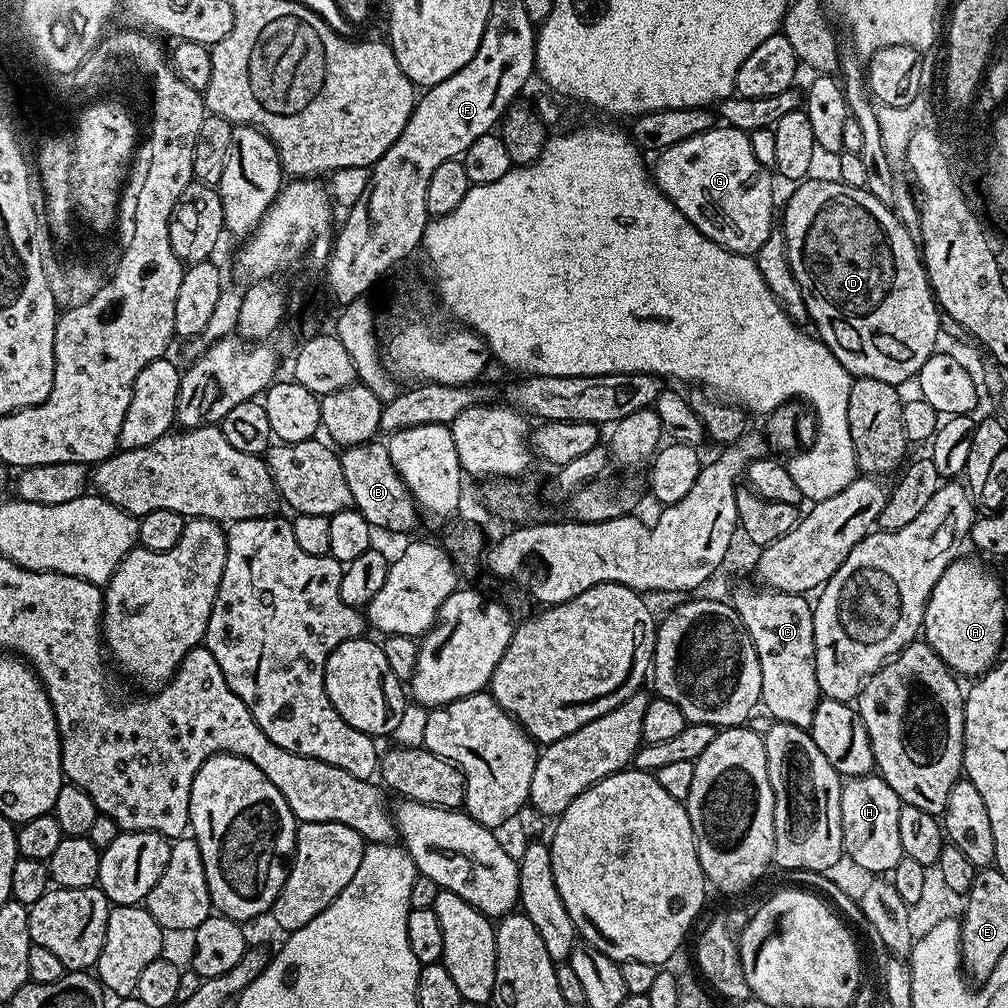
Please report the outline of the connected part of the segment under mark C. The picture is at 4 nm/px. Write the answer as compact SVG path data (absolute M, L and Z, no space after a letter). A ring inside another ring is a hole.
M765 586L736 588L730 596L732 607L754 642L758 666L762 666L762 708L772 715L773 721L808 730L822 693L816 677L813 605L806 601L803 595L772 591Z

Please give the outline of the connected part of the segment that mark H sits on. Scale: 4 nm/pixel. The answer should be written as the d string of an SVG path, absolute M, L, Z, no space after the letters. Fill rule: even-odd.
M879 774L853 776L840 789L844 855L869 874L888 874L905 856L898 838L898 814L902 801Z

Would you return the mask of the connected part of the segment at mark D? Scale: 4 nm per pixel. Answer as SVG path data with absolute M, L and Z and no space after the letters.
M805 178L793 187L796 189L793 190L792 197L784 208L784 225L782 225L790 270L794 274L794 282L798 282L798 290L802 290L802 302L806 302L808 320L810 324L813 324L811 327L819 340L830 350L830 354L834 354L834 358L842 362L849 376L878 378L878 382L903 385L903 380L908 380L911 376L913 379L919 373L920 367L937 351L936 339L940 336L940 320L942 321L942 313L936 303L936 297L933 296L932 288L928 285L928 273L924 270L921 249L913 233L911 236L904 229L903 222L891 212L893 209L883 204L878 198L874 198L874 194L868 191L867 187L855 188L836 178L833 180L812 179Z

